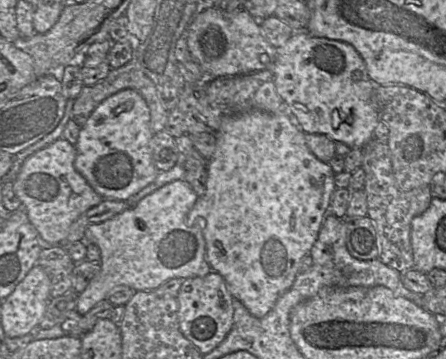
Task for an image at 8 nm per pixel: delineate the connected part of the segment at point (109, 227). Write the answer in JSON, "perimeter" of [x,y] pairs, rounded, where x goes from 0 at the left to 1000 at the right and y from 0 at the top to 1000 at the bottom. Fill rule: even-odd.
{"perimeter":[[[397,501],[368,515],[260,602],[200,627],[186,671],[209,677],[224,694],[226,749],[175,822],[173,869],[191,877],[269,794],[303,811],[345,811],[388,774],[457,772],[475,758],[453,641],[457,610],[446,607],[442,627],[417,624],[417,604],[444,554],[444,543],[415,504]]]}

